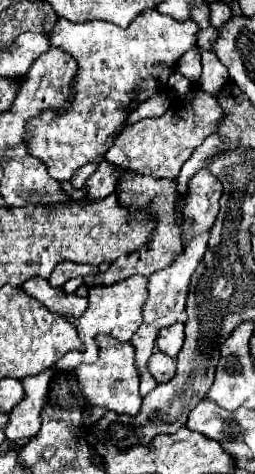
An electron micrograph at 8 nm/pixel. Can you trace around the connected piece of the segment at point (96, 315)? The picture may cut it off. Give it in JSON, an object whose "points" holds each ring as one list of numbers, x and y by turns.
{"points":[[128,277,124,281,118,281,110,287,90,287,90,295,88,295,88,309,84,311,84,315,78,319,78,333,80,339,84,343,84,353,76,353,72,351,70,355,62,357,56,367,60,371,70,371,72,367,80,365,80,363,94,363,94,359,98,357,98,345,96,345,96,335,112,335,118,341,128,341,134,331,140,327,142,323,142,303,146,301,146,277]]}

